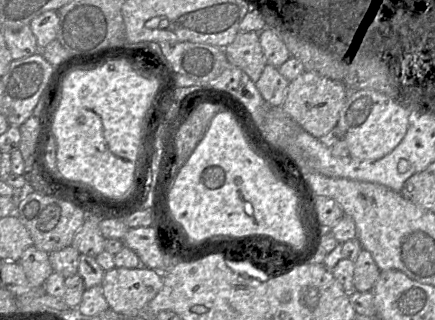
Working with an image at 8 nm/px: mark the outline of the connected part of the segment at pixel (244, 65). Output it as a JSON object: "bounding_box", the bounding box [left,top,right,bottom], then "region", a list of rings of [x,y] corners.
{"bounding_box":[224,32,265,83],"region":[[[238,32],[234,41],[224,49],[230,64],[242,69],[256,83],[265,68],[258,32]]]}

